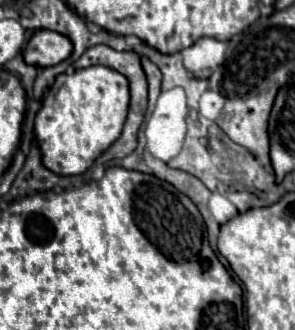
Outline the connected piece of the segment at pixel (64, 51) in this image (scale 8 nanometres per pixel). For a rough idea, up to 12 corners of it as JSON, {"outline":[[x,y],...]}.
{"outline":[[37,30],[23,50],[31,66],[47,68],[69,58],[67,36]]}

